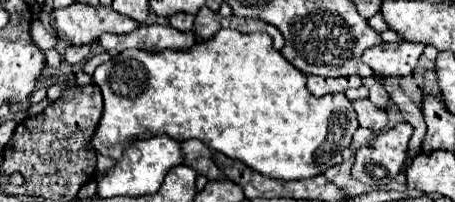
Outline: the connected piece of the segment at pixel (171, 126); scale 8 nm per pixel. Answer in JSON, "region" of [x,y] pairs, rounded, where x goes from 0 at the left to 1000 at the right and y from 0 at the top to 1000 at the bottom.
{"region":[[[490,139],[468,188],[442,198],[411,248],[270,248],[209,347],[204,406],[226,465],[226,574],[200,683],[200,723],[248,792],[262,792],[270,733],[297,693],[367,663],[393,703],[433,683],[459,733],[534,802],[578,871],[662,891],[727,832],[741,752],[767,733],[771,673],[789,634],[785,564],[763,475],[714,465],[697,485],[679,465],[670,376],[600,238],[600,208],[582,158],[530,168]]]}

